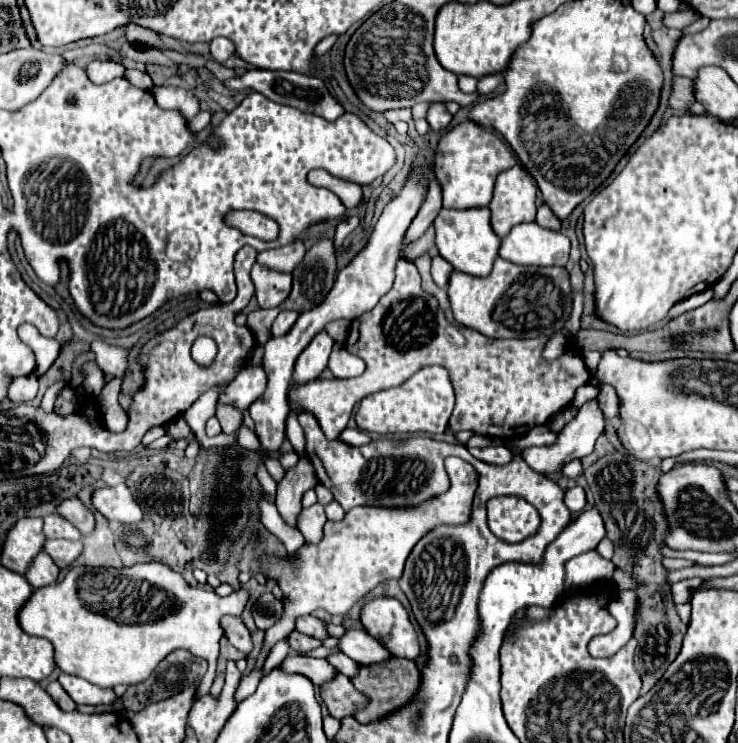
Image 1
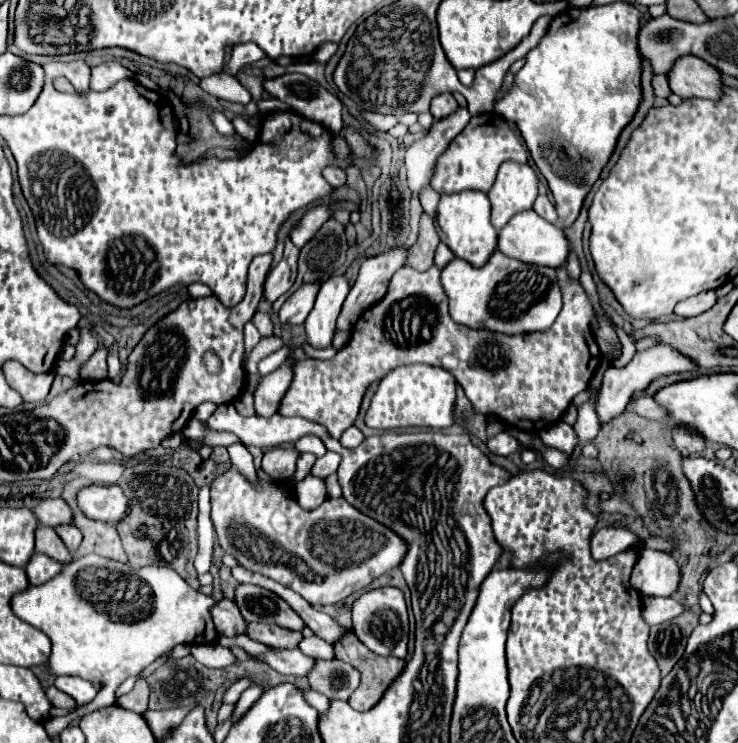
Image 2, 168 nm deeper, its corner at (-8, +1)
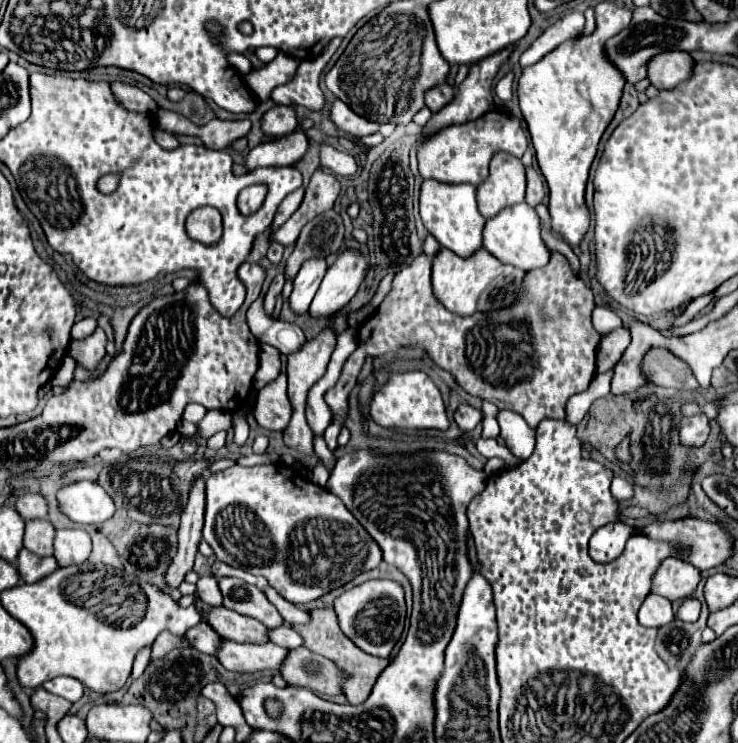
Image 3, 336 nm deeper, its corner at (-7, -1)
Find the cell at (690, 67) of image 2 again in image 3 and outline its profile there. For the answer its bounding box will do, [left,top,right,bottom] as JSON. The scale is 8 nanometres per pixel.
[646,50,694,90]

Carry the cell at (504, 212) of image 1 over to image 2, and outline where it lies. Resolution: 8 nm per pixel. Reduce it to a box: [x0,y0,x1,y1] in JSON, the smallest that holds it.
[489,164,539,230]

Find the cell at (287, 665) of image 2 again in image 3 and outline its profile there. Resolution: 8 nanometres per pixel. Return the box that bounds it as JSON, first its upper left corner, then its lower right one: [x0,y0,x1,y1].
[214,638,288,672]

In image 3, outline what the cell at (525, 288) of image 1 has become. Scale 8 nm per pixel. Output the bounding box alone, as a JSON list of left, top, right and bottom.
[432,248,524,316]

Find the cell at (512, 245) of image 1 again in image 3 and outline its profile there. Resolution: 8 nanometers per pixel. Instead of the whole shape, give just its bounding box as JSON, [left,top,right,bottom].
[482,202,550,272]

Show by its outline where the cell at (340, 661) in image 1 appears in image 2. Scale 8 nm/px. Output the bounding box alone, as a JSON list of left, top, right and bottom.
[299,636,335,660]

